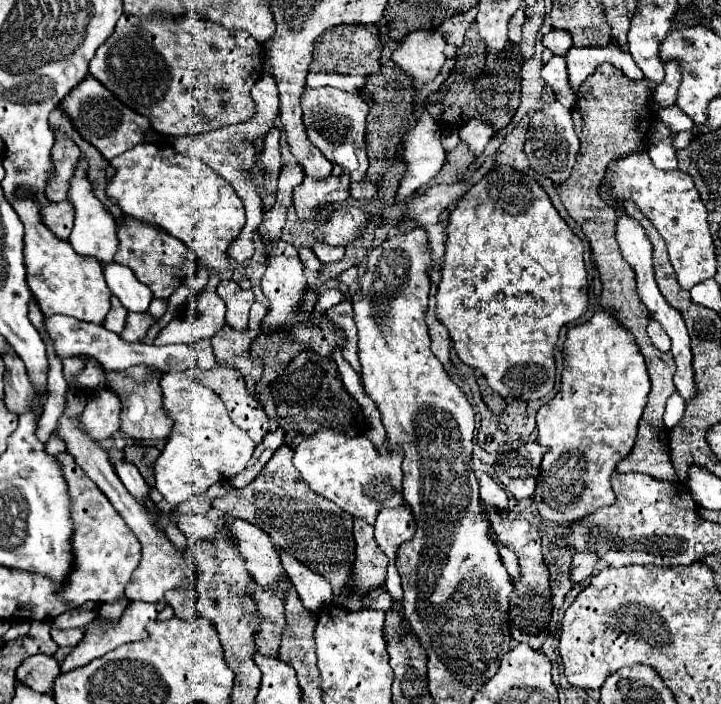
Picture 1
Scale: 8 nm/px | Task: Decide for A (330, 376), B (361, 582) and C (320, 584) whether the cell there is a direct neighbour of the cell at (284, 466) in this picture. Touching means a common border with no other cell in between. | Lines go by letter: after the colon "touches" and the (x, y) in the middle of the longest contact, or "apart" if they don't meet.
A: touches (289, 446)
B: touches (352, 563)
C: touches (310, 570)

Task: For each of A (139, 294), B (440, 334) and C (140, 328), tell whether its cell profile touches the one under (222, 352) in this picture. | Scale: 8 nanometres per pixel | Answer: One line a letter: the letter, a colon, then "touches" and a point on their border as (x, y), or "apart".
A: apart
B: apart
C: apart

